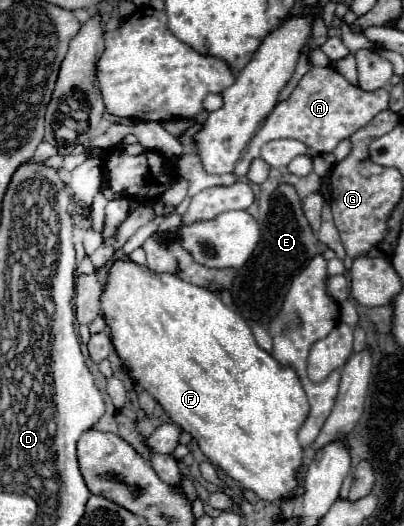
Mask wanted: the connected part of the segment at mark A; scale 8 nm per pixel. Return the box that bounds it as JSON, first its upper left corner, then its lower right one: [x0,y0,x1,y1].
[232,67,388,177]

